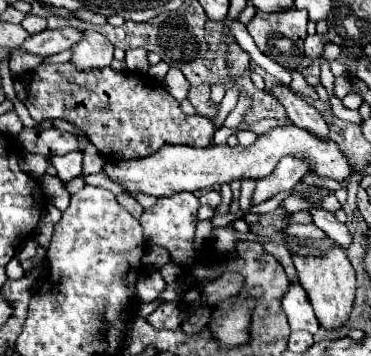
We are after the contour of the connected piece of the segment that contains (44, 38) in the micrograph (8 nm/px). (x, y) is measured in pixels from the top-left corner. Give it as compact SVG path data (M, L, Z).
M64 27L64 29L56 29L56 31L46 29L42 33L32 35L18 49L26 51L26 53L32 53L32 55L38 55L38 57L48 57L48 55L70 49L80 37L82 37L82 31L74 29L74 27Z

